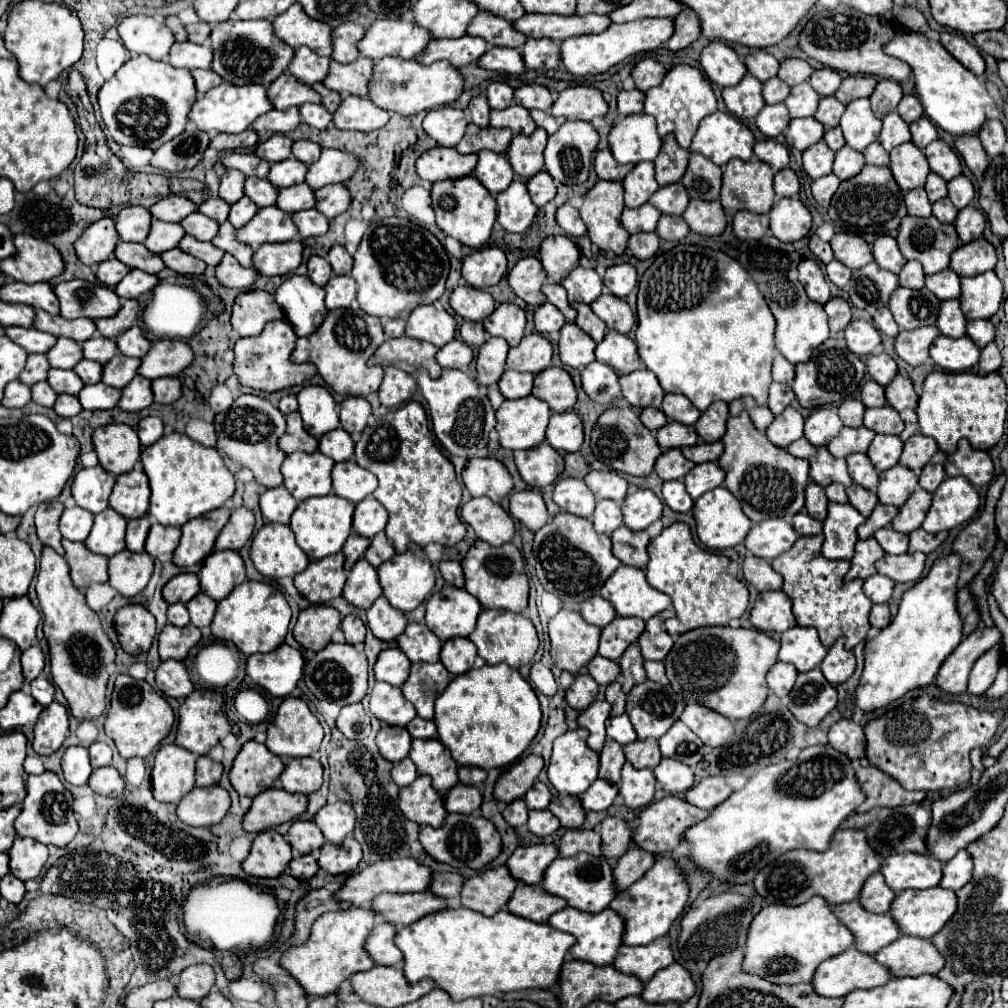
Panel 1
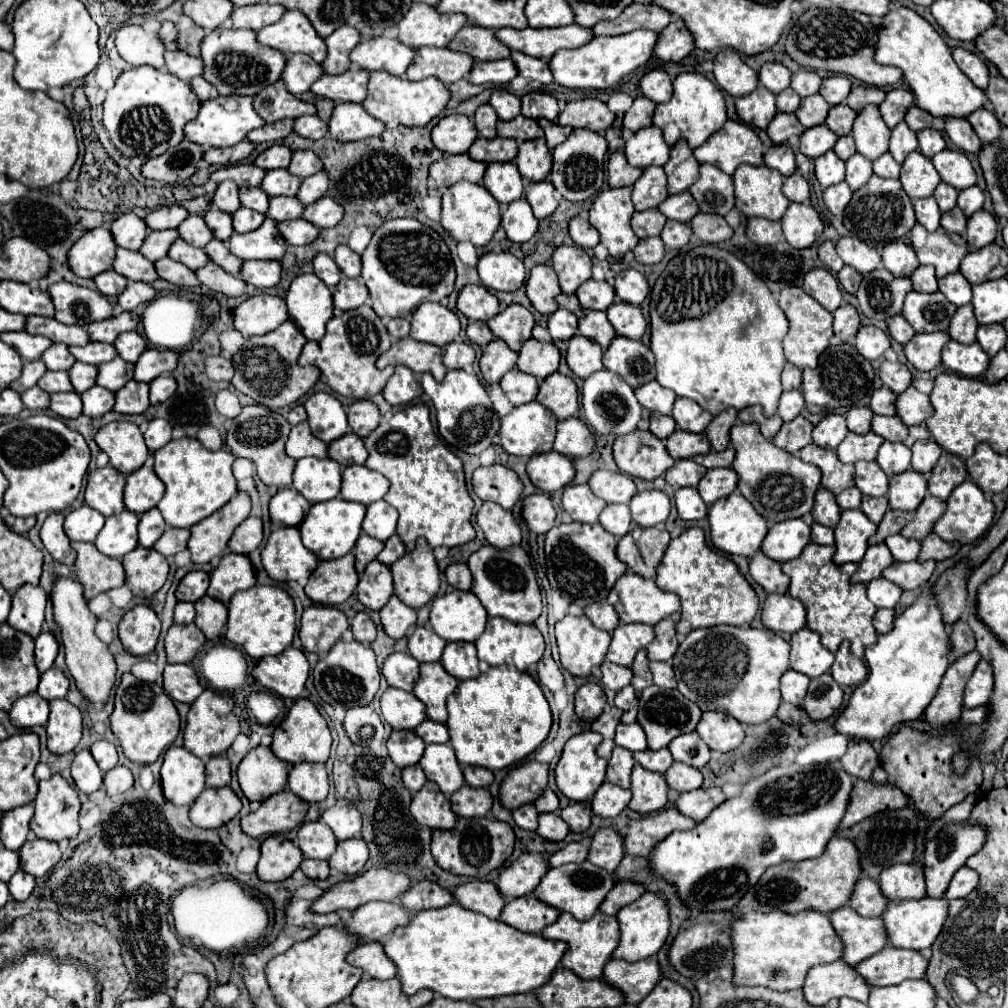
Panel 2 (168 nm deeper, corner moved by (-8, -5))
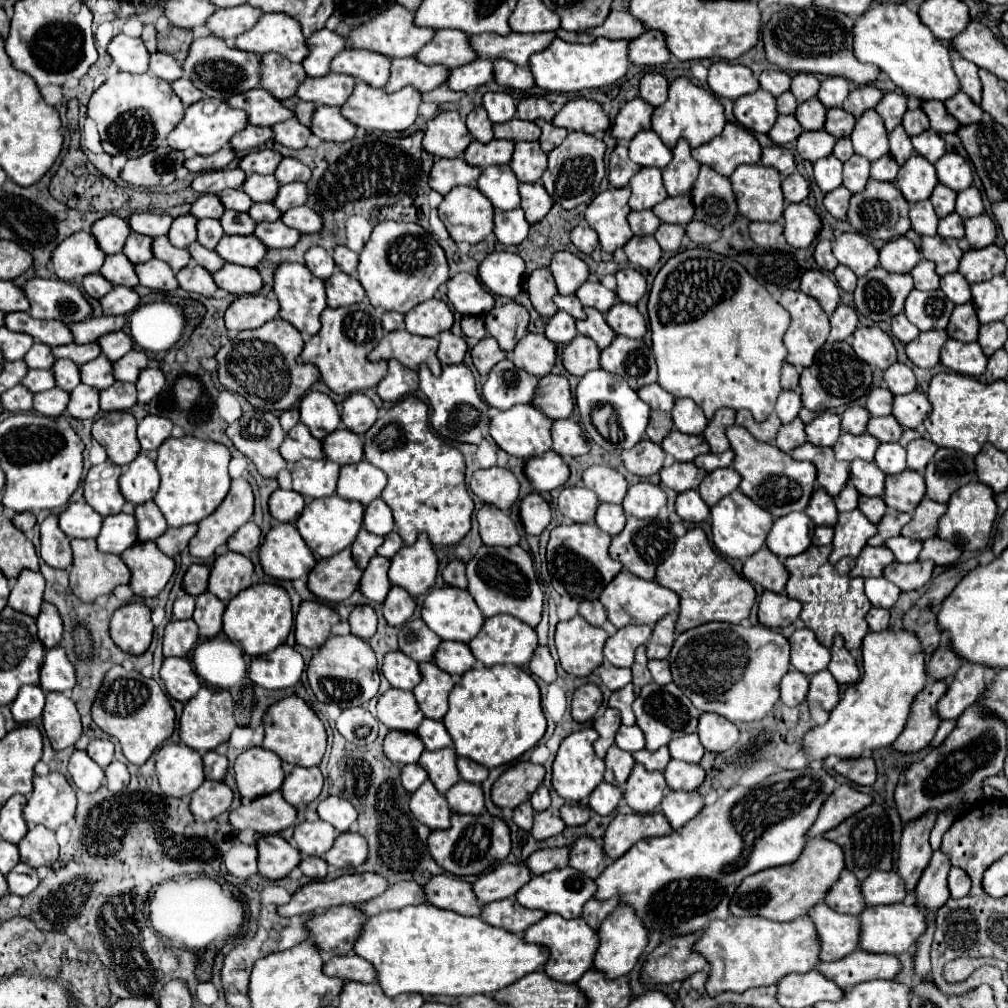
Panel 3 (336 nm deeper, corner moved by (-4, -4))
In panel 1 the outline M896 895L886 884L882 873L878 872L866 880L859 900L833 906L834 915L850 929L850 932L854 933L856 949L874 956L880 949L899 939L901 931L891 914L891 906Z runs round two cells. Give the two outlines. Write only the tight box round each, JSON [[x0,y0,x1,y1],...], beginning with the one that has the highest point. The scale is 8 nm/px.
[[859,873,896,914],[833,900,901,956]]

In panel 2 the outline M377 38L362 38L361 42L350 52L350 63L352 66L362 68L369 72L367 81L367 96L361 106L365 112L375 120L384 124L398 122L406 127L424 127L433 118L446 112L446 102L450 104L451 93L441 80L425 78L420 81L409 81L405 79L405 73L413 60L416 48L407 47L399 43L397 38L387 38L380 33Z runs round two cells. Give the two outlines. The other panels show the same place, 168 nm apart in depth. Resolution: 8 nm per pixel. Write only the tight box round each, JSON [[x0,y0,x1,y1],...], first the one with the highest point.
[[350,33,416,79],[361,71,451,127]]

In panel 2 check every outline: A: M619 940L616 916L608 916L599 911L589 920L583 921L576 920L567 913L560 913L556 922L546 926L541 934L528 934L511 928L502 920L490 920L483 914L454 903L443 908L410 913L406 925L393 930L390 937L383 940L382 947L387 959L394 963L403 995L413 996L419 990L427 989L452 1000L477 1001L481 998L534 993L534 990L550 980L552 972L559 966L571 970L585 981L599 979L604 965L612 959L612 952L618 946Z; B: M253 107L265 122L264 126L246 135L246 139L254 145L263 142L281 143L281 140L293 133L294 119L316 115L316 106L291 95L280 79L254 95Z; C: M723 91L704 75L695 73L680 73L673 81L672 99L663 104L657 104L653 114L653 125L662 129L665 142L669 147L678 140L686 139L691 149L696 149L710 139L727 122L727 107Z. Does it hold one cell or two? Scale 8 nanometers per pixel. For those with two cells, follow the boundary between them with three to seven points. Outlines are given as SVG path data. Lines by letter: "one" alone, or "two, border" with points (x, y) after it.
A: two, border (540, 935), (549, 939), (562, 940), (567, 945), (561, 956), (560, 965)
B: two, border (293, 119), (284, 118), (271, 123), (265, 123)
C: one

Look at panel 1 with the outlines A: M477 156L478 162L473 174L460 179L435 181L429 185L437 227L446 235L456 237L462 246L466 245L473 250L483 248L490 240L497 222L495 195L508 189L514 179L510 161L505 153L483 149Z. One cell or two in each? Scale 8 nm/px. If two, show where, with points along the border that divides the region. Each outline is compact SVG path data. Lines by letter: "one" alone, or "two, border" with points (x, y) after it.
A: two, border (472, 174), (483, 185), (494, 196)

